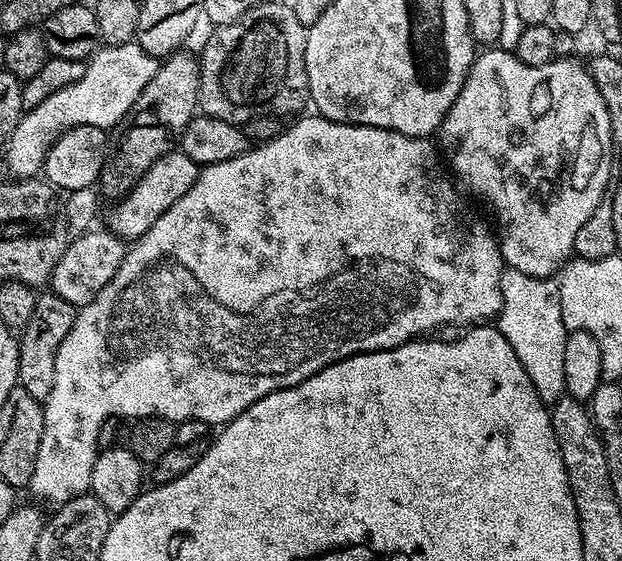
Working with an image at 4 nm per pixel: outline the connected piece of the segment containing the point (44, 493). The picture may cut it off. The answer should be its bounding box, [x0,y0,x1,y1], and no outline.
[27,113,506,505]

